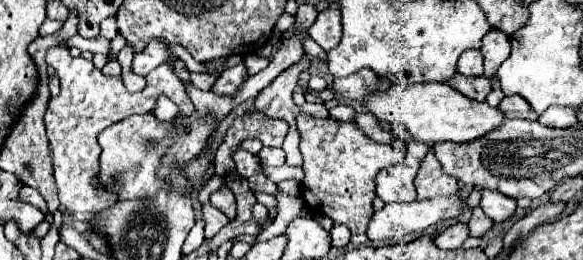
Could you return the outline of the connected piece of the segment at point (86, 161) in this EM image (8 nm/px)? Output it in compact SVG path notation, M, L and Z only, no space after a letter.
M51 46L45 56L47 64L57 70L57 76L61 80L61 92L59 96L51 98L47 112L45 112L45 126L47 126L47 138L49 148L53 156L53 168L55 168L55 182L59 186L59 200L61 204L71 212L99 212L115 202L115 194L107 190L95 188L95 176L99 172L99 154L101 148L97 144L99 132L103 132L107 126L133 116L133 114L145 114L155 110L155 102L159 94L169 96L177 106L179 112L189 116L193 110L193 102L187 98L185 88L181 80L175 76L175 70L171 64L161 64L147 76L145 90L131 94L125 90L121 78L105 76L101 70L93 66L91 60L73 58L65 46Z

